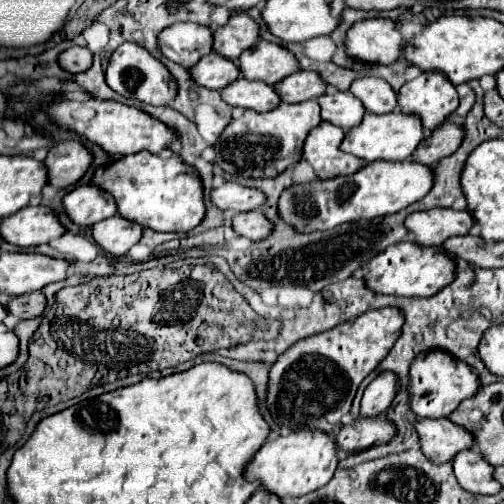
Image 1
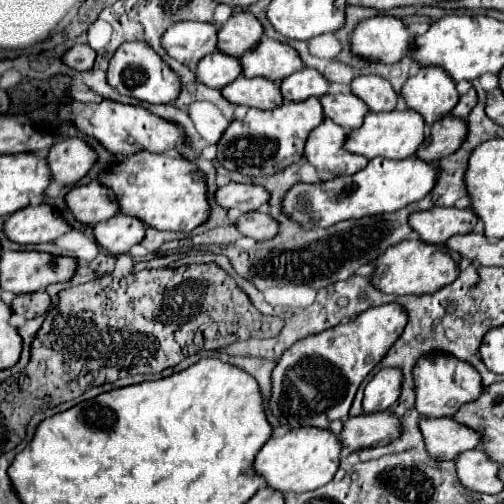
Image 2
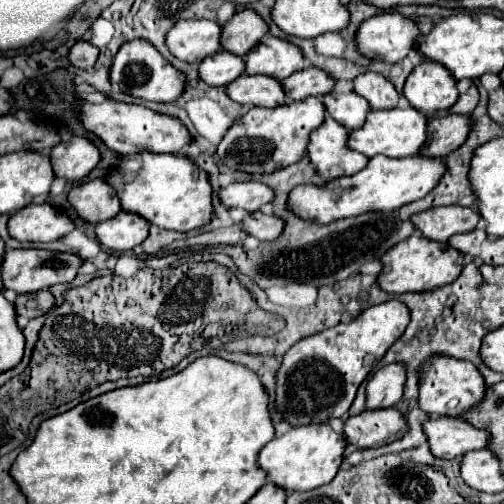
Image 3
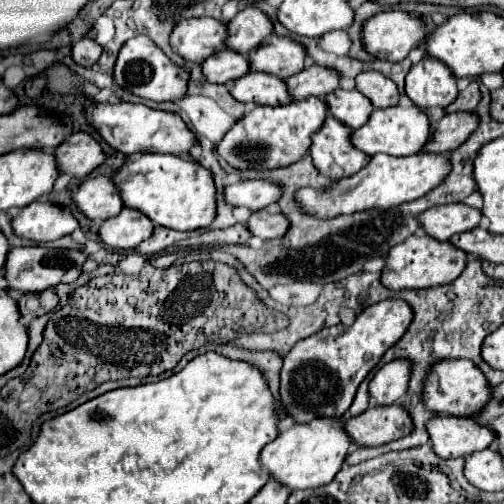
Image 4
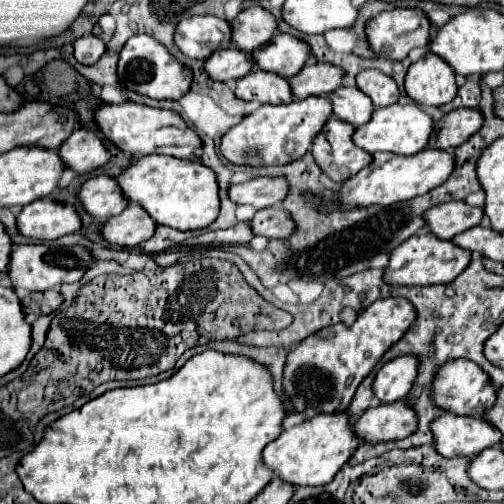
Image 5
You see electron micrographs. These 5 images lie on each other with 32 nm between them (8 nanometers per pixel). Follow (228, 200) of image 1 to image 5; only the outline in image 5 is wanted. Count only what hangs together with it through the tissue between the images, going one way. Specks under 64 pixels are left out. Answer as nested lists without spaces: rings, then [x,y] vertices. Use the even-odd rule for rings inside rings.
[[[254,178],[244,184],[230,186],[228,198],[234,204],[248,204],[260,210],[284,200],[286,190],[288,190],[288,184],[284,178]]]

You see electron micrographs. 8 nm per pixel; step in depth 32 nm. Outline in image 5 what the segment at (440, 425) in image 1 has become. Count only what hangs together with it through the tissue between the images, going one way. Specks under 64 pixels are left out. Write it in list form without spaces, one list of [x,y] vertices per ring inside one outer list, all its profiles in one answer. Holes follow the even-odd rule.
[[[442,414],[430,422],[430,432],[434,436],[436,452],[446,458],[472,456],[500,442],[500,432],[476,416]]]

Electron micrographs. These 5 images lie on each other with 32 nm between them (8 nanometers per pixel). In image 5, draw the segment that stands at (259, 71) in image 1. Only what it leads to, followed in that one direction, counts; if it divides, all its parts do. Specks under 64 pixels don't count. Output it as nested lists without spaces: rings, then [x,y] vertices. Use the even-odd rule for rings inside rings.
[[[274,34],[268,44],[260,46],[250,56],[256,68],[264,72],[276,72],[284,78],[298,74],[302,66],[312,58],[308,44],[290,34]]]

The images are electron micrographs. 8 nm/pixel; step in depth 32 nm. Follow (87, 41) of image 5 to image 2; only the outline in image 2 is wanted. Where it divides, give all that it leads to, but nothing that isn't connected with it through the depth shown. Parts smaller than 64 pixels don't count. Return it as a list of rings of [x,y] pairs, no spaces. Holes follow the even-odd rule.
[[[74,44],[74,46],[62,56],[62,62],[80,72],[80,70],[92,68],[94,58],[96,58],[96,52],[94,52],[88,44]]]

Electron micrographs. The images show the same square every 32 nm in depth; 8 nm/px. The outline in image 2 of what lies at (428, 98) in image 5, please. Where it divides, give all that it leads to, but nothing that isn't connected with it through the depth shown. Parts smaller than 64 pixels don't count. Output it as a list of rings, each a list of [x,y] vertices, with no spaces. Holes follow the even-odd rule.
[[[420,68],[414,78],[408,78],[400,90],[408,110],[418,112],[426,126],[444,118],[458,104],[458,92],[452,78],[442,68]]]

